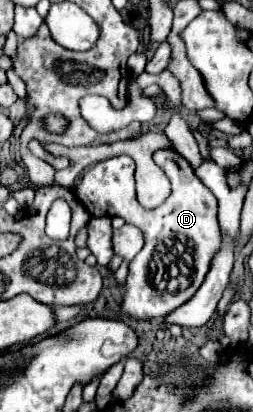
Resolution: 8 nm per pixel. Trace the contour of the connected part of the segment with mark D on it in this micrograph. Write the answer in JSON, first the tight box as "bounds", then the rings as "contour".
{"bounds":[76,149,220,321],"contour":[[[158,149],[154,153],[156,165],[172,183],[170,197],[156,209],[144,209],[136,199],[134,161],[126,155],[96,163],[84,173],[82,183],[76,185],[76,197],[94,217],[122,217],[144,233],[144,249],[130,261],[124,283],[120,311],[136,321],[162,321],[176,307],[184,305],[202,285],[210,261],[220,249],[220,229],[216,217],[216,197],[194,175],[190,163],[172,149]]]}

